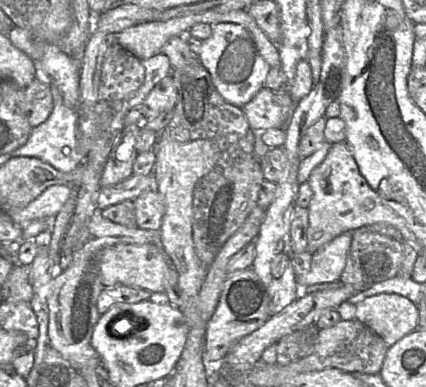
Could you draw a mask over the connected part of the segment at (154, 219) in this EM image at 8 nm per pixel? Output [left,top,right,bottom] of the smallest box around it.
[134,188,165,230]

